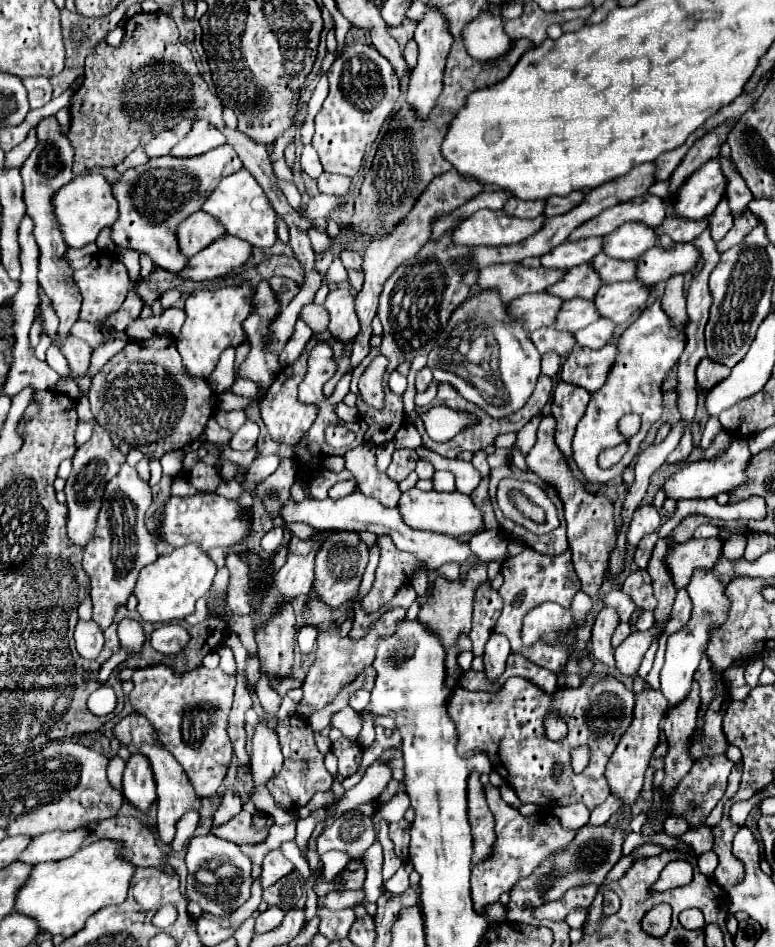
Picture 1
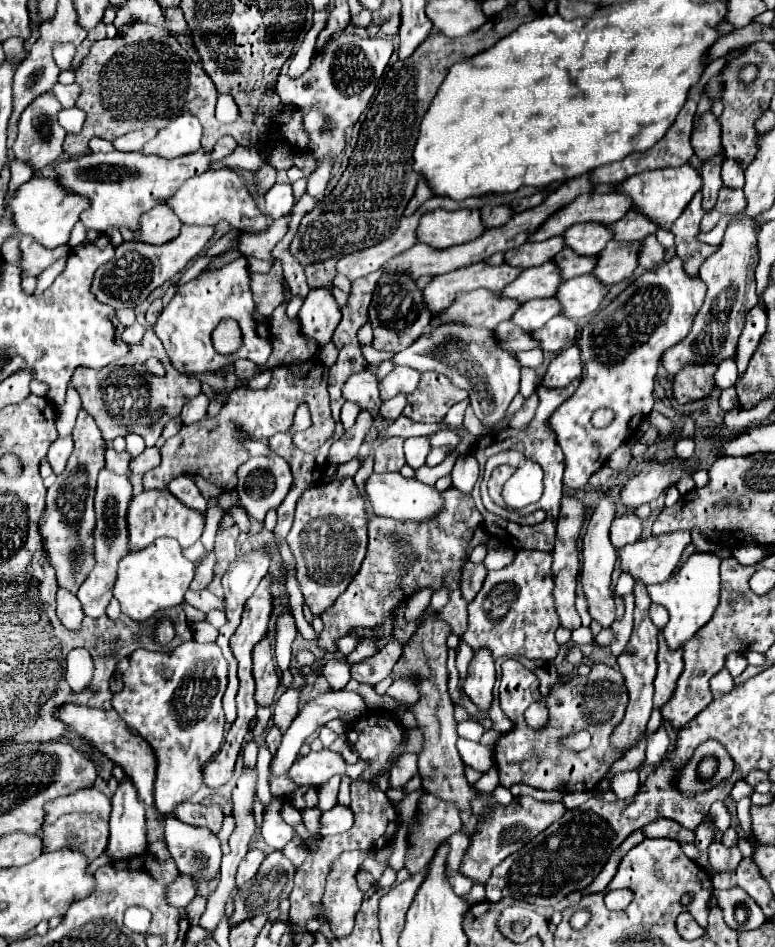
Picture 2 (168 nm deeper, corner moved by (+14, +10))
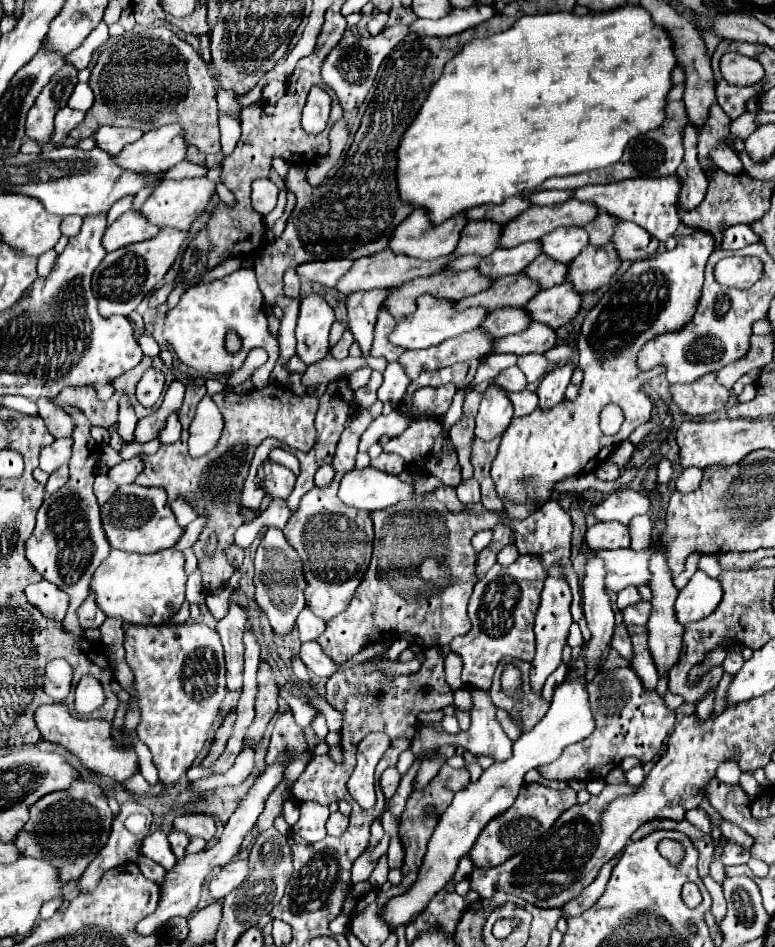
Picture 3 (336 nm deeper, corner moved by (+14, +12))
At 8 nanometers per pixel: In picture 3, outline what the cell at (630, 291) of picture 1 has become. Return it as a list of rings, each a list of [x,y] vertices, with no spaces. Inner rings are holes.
[[[564,282],[550,290],[540,290],[524,306],[524,312],[532,322],[540,322],[556,330],[578,314],[580,300],[580,294],[576,294],[574,288],[570,288],[570,282]]]

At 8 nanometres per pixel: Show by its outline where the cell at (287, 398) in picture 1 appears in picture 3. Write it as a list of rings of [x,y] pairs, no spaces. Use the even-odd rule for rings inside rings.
[[[188,384],[182,408],[178,410],[180,424],[182,424],[180,440],[174,444],[162,444],[156,454],[148,454],[148,456],[140,454],[144,468],[138,474],[134,484],[162,486],[168,490],[168,502],[172,502],[176,498],[184,498],[190,502],[190,506],[194,506],[194,510],[198,514],[208,514],[204,530],[200,532],[192,550],[198,558],[198,568],[202,572],[202,584],[210,592],[224,586],[234,572],[232,564],[224,556],[224,550],[234,542],[236,528],[246,522],[246,518],[240,512],[240,508],[242,508],[240,494],[242,494],[244,480],[248,476],[248,468],[250,468],[250,462],[254,458],[258,444],[266,438],[278,438],[280,442],[288,444],[290,448],[308,452],[316,440],[314,416],[318,410],[318,398],[310,398],[310,396],[298,398],[294,392],[288,392],[284,398],[276,398],[276,396],[264,396],[262,392],[264,390],[244,392],[244,394],[236,394],[236,392],[214,394],[212,400],[216,402],[216,406],[220,408],[220,412],[224,416],[224,434],[212,452],[208,452],[202,458],[190,458],[188,446],[186,446],[188,426],[194,418],[198,402],[206,396],[206,386]],[[212,532],[216,532],[216,536],[218,536],[218,548],[216,548],[216,554],[212,558],[208,558],[204,554],[204,544]]]

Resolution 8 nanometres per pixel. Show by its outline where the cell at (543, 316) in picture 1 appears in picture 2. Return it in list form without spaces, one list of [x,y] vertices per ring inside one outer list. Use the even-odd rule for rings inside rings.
[[[480,288],[470,294],[458,294],[454,304],[444,310],[440,320],[460,320],[464,324],[476,324],[494,330],[500,322],[510,320],[520,306],[522,304],[514,298],[502,298],[500,294]]]

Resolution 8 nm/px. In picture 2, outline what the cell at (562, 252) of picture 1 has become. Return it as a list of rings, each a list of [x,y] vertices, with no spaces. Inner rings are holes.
[[[554,236],[544,242],[526,242],[514,250],[506,252],[506,264],[520,266],[520,268],[540,266],[544,262],[550,262],[564,246],[566,246],[564,236]]]

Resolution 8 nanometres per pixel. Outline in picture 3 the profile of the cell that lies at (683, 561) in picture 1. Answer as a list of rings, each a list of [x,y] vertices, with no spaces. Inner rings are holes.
[[[618,548],[614,552],[590,550],[588,558],[596,556],[604,560],[606,566],[606,590],[620,592],[626,586],[642,586],[650,582],[650,560],[652,548],[636,552],[632,548]]]

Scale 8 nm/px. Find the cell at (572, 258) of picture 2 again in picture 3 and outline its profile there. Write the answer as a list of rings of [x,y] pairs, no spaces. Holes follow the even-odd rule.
[[[536,256],[524,270],[528,278],[536,280],[540,288],[552,288],[566,280],[566,264],[558,264],[556,260],[546,260],[546,256]]]

